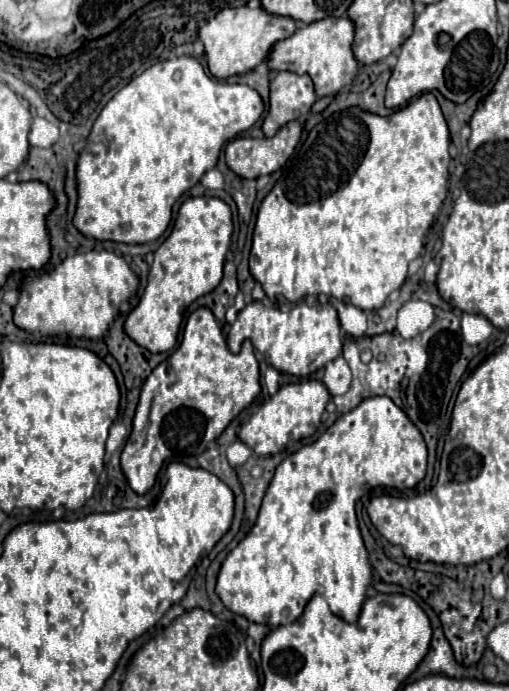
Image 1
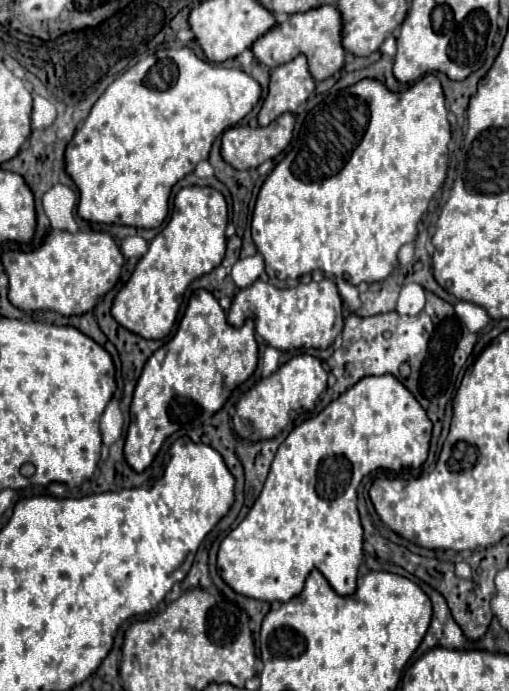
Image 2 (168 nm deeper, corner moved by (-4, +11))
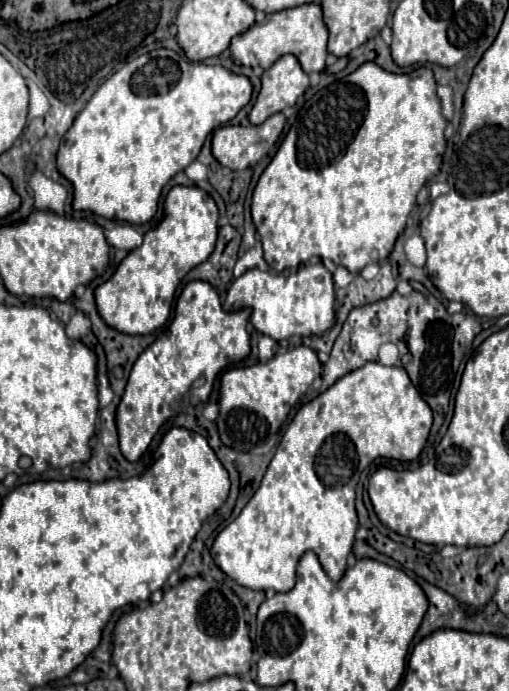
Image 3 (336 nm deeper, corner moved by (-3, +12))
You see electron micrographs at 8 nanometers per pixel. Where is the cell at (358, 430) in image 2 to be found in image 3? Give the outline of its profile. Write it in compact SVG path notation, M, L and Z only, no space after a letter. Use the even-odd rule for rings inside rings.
M366 362L358 370L344 374L326 392L306 402L288 424L260 488L242 508L240 516L216 536L210 548L216 566L240 586L252 590L272 588L274 592L288 592L294 588L294 574L300 556L312 550L318 554L326 574L332 580L340 580L346 570L346 558L352 552L354 534L358 528L354 498L360 472L376 458L418 458L428 440L430 426L432 410L422 400L402 366Z

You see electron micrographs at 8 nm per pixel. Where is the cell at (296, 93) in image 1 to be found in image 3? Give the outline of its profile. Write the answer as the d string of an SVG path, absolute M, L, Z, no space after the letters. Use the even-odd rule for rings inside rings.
M286 54L262 74L262 88L250 112L252 124L262 124L268 116L294 106L298 96L308 88L308 74L302 70L296 56Z

